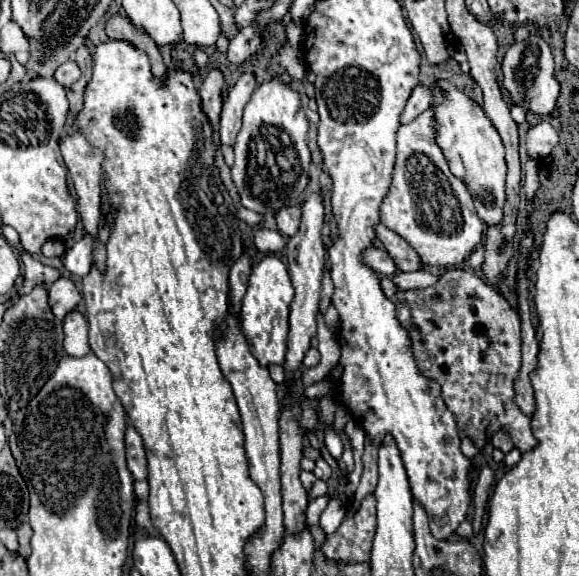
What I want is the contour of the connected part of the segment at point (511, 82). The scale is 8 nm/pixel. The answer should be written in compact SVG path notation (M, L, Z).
M531 35L521 43L513 43L505 53L501 69L503 69L503 89L509 95L511 105L521 107L527 117L549 115L553 111L559 95L559 81L553 75L551 49L539 35Z

